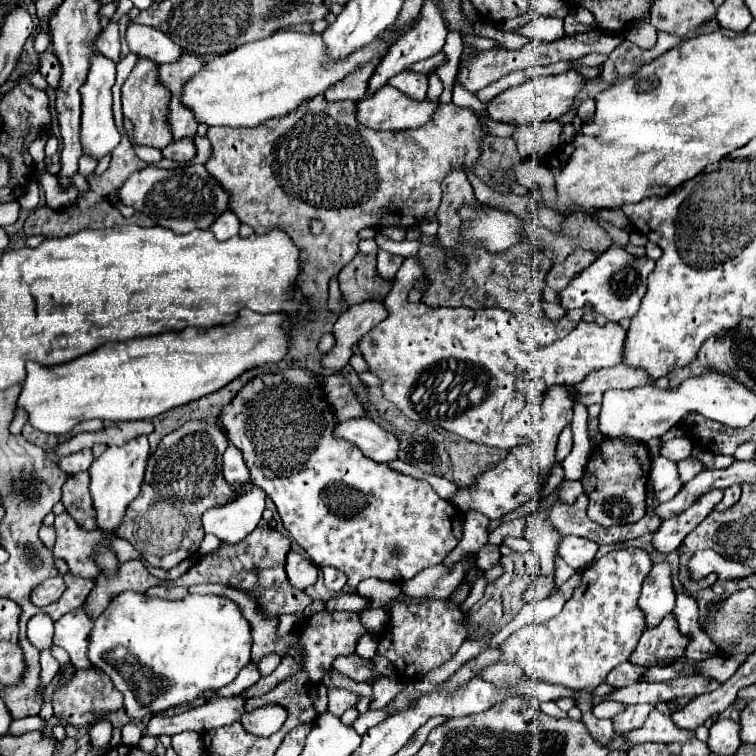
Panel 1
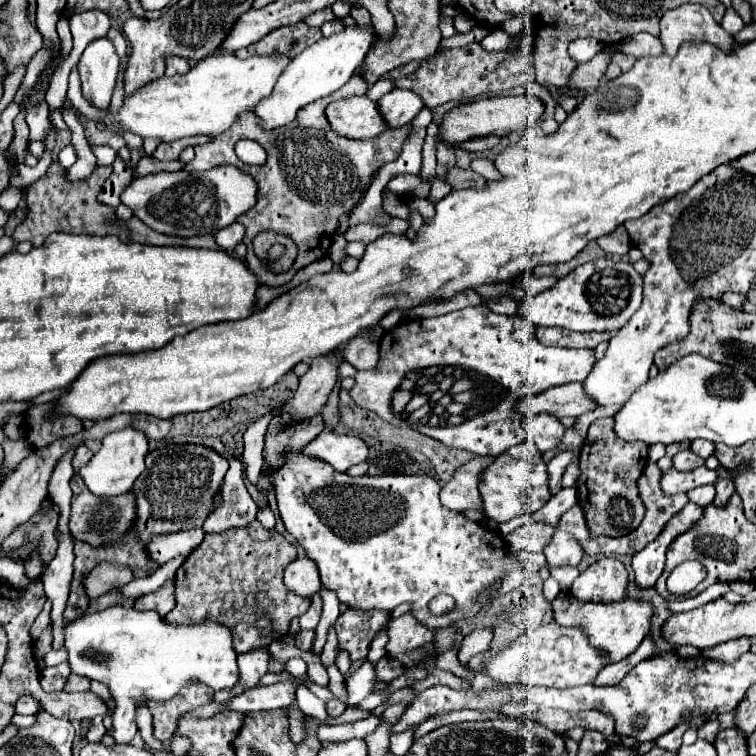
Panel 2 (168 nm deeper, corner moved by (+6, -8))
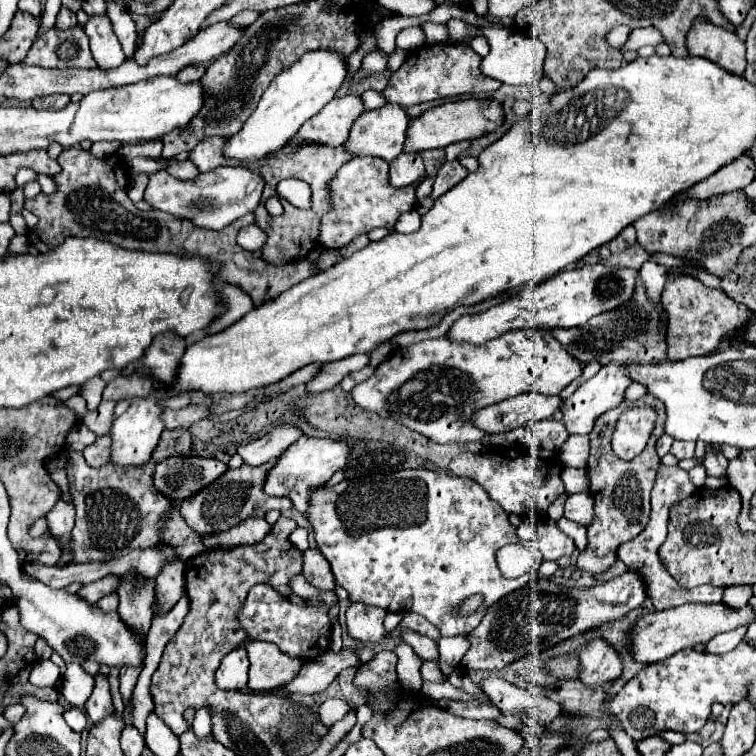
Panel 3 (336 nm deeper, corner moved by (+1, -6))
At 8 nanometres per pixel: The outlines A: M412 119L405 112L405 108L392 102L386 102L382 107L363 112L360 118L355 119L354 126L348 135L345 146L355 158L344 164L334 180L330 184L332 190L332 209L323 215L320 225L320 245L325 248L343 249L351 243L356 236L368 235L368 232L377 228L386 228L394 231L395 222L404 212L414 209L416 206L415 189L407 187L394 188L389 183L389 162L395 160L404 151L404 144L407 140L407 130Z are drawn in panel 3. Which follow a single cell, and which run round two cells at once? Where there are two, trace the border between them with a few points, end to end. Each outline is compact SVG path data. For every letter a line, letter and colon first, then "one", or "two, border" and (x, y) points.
A: two, border (356, 157), (358, 155), (378, 156), (387, 163)

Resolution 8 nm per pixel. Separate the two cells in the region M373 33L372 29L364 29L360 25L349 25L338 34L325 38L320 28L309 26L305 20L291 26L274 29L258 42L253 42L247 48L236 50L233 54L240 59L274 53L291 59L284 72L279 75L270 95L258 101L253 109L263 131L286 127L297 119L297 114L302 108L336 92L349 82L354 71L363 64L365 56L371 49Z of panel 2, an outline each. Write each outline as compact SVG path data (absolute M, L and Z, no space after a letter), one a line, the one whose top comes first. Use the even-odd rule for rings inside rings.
M298 21L291 26L282 26L272 30L263 36L258 42L253 42L247 48L236 50L233 54L240 59L251 58L251 56L273 55L278 53L289 57L301 54L307 46L315 44L323 38L320 28L311 27L307 21Z
M360 25L345 26L338 34L323 37L315 44L307 46L301 54L292 57L284 72L279 75L270 95L258 101L253 109L263 131L286 127L297 119L302 108L336 92L349 82L371 49L373 33L374 30L364 29Z

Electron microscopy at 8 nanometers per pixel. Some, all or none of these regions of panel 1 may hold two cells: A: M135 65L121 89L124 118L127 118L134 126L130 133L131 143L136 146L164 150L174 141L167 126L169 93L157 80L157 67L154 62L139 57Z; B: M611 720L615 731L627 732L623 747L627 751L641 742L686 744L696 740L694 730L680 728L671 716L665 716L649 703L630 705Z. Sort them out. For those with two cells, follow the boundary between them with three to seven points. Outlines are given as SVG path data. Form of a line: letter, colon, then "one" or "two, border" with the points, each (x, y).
A: one
B: two, border (654, 709), (639, 727), (626, 731)

